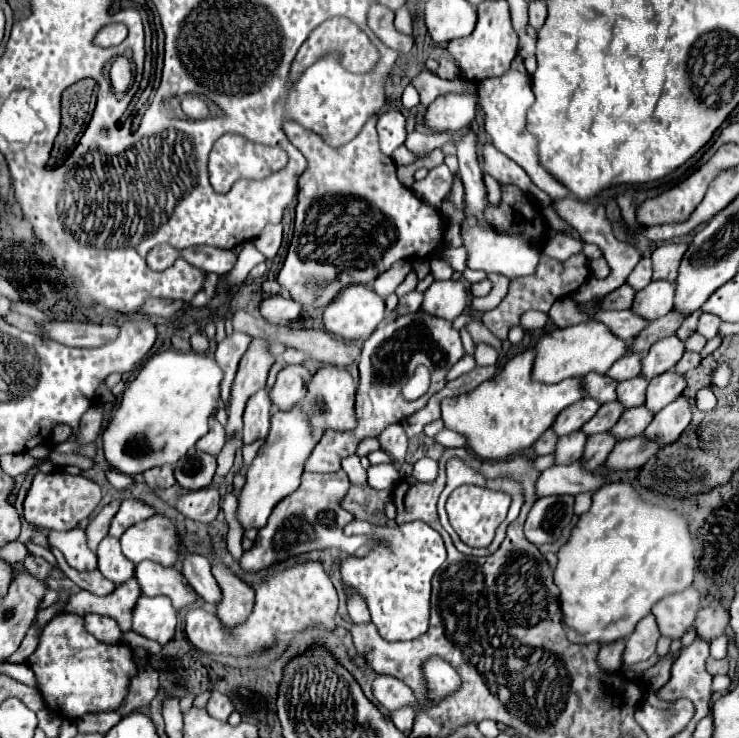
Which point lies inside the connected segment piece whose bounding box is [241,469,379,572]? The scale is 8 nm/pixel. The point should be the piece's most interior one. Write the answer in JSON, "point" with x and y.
{"point":[307,520]}

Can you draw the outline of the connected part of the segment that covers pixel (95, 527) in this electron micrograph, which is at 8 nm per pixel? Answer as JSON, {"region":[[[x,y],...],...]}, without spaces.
{"region":[[[113,500],[111,504],[107,504],[107,506],[89,522],[89,526],[87,526],[85,532],[87,532],[87,546],[89,546],[93,552],[97,552],[99,542],[107,536],[111,518],[117,514],[119,504],[121,504],[121,500]]]}

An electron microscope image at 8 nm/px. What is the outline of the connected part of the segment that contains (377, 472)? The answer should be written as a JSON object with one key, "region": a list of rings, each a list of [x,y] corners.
{"region":[[[391,462],[370,466],[367,469],[367,482],[376,490],[393,490],[399,484],[399,480],[399,470]]]}

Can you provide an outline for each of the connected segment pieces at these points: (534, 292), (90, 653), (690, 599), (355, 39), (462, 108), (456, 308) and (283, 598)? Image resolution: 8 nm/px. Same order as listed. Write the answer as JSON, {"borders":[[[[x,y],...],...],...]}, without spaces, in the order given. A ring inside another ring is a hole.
{"borders":[[[[577,254],[565,262],[557,262],[553,258],[547,258],[547,256],[541,256],[541,262],[537,266],[537,272],[529,278],[515,278],[511,280],[509,284],[507,296],[503,298],[503,302],[489,310],[489,312],[483,312],[481,314],[481,322],[499,338],[499,340],[507,340],[508,332],[519,324],[519,316],[527,310],[541,310],[541,312],[547,312],[555,300],[571,294],[577,290],[577,286],[581,286],[589,276],[589,270],[587,270],[587,264],[585,264],[585,256],[583,254]]],[[[57,614],[43,628],[39,646],[29,656],[27,664],[37,676],[37,684],[47,706],[67,718],[117,710],[127,696],[129,680],[137,674],[137,666],[127,644],[97,642],[97,638],[85,634],[83,618],[73,614]]],[[[687,586],[683,592],[665,596],[653,606],[659,630],[663,636],[681,638],[689,626],[695,622],[701,596],[693,586]]],[[[331,18],[327,22],[323,22],[309,38],[307,42],[299,48],[293,64],[291,64],[291,76],[289,76],[289,86],[293,86],[301,72],[311,66],[315,62],[315,58],[319,58],[321,54],[325,54],[325,50],[339,50],[343,52],[343,66],[349,70],[349,72],[371,72],[377,62],[379,62],[379,52],[377,48],[371,44],[371,40],[365,36],[363,30],[359,30],[353,22],[349,22],[347,18]]],[[[469,90],[443,94],[427,108],[425,124],[433,132],[461,130],[463,126],[471,124],[475,116],[475,106],[477,106],[477,100]]],[[[437,280],[425,290],[421,310],[437,314],[445,320],[455,320],[469,304],[469,290],[461,280]]],[[[293,560],[287,568],[275,570],[271,576],[255,584],[255,606],[249,618],[229,628],[217,616],[205,612],[203,608],[191,608],[185,620],[185,632],[189,642],[205,652],[215,656],[231,656],[237,660],[249,660],[261,656],[265,650],[275,646],[277,632],[297,632],[307,630],[314,624],[326,626],[325,631],[335,629],[335,616],[337,614],[338,594],[329,576],[325,574],[323,566],[317,560]]]]}

